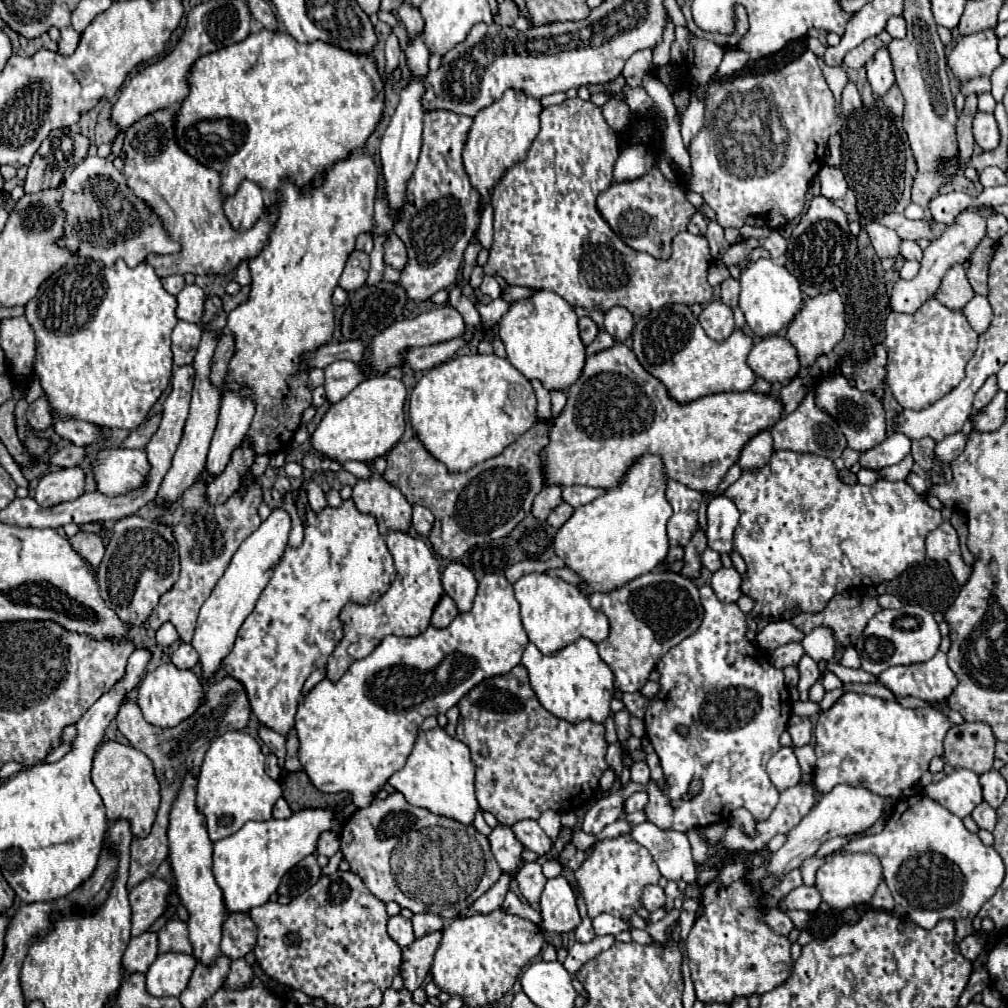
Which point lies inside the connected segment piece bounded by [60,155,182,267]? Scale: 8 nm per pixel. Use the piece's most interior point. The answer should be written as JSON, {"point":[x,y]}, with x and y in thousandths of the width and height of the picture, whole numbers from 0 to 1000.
{"point":[104,218]}

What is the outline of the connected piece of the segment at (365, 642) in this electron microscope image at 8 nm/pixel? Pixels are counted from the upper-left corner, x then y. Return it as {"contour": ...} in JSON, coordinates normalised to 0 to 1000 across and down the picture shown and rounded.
{"contour":[[[387,527],[383,533],[385,545],[391,553],[391,561],[395,564],[395,572],[385,584],[383,590],[379,590],[373,598],[359,600],[359,598],[345,598],[339,604],[339,618],[343,620],[343,630],[331,644],[331,648],[325,654],[323,670],[329,676],[335,676],[343,664],[359,652],[365,652],[381,632],[385,630],[401,630],[401,632],[413,632],[421,628],[427,620],[427,612],[440,592],[440,582],[437,574],[437,561],[435,555],[425,541],[421,533],[409,533],[403,527]]]}

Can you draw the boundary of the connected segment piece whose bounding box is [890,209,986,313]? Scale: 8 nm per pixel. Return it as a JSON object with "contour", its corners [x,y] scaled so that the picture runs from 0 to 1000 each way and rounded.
{"contour":[[[962,207],[952,209],[948,219],[938,225],[935,235],[925,239],[917,247],[917,257],[913,261],[911,273],[905,279],[901,279],[901,281],[887,281],[885,293],[883,293],[885,309],[909,311],[909,307],[915,303],[915,299],[919,299],[919,295],[923,295],[923,291],[929,291],[938,267],[942,267],[942,263],[946,263],[946,261],[960,259],[960,255],[966,251],[966,247],[976,237],[976,233],[978,233],[978,217],[976,217],[976,213],[970,211],[970,209],[962,209]]]}

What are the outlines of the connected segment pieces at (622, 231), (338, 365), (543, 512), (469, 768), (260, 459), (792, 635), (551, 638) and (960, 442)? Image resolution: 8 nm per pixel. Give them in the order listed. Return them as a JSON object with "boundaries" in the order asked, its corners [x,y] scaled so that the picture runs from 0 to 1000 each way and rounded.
{"boundaries":[[[[647,166],[641,174],[629,180],[607,182],[599,191],[595,191],[591,203],[607,229],[623,245],[639,249],[655,259],[665,257],[667,237],[675,229],[681,229],[685,215],[690,211],[690,205],[681,195],[681,186],[673,178],[661,178],[653,166]]],[[[331,358],[321,366],[321,386],[327,402],[341,396],[353,382],[357,382],[365,372],[355,366],[349,358]]],[[[542,481],[530,495],[528,501],[528,511],[536,517],[542,517],[544,509],[558,499],[558,487],[554,481]]],[[[438,721],[415,725],[411,745],[403,753],[403,759],[393,765],[385,777],[403,791],[411,801],[421,801],[433,809],[452,813],[460,818],[466,818],[470,807],[474,805],[474,795],[470,789],[470,759],[466,755],[466,743],[446,731]]],[[[262,449],[262,451],[256,451],[256,453],[254,453],[254,457],[252,457],[252,461],[250,461],[250,465],[248,465],[248,471],[256,475],[256,473],[258,473],[260,469],[262,469],[262,465],[264,465],[266,457],[268,457],[268,449]]],[[[772,616],[772,618],[762,618],[752,630],[750,630],[750,638],[760,644],[760,646],[768,646],[774,640],[786,638],[786,636],[796,636],[798,628],[782,618],[782,616]]],[[[524,568],[510,578],[510,588],[518,606],[518,620],[524,634],[542,650],[565,640],[573,632],[581,632],[595,638],[603,632],[603,612],[597,606],[585,602],[583,592],[569,580],[548,572],[544,568]]],[[[954,428],[938,434],[937,438],[933,438],[929,441],[929,445],[927,445],[929,447],[929,453],[933,457],[937,457],[937,459],[942,459],[950,449],[954,449],[954,445],[958,443],[958,438],[960,438],[960,432],[954,430]]]]}

